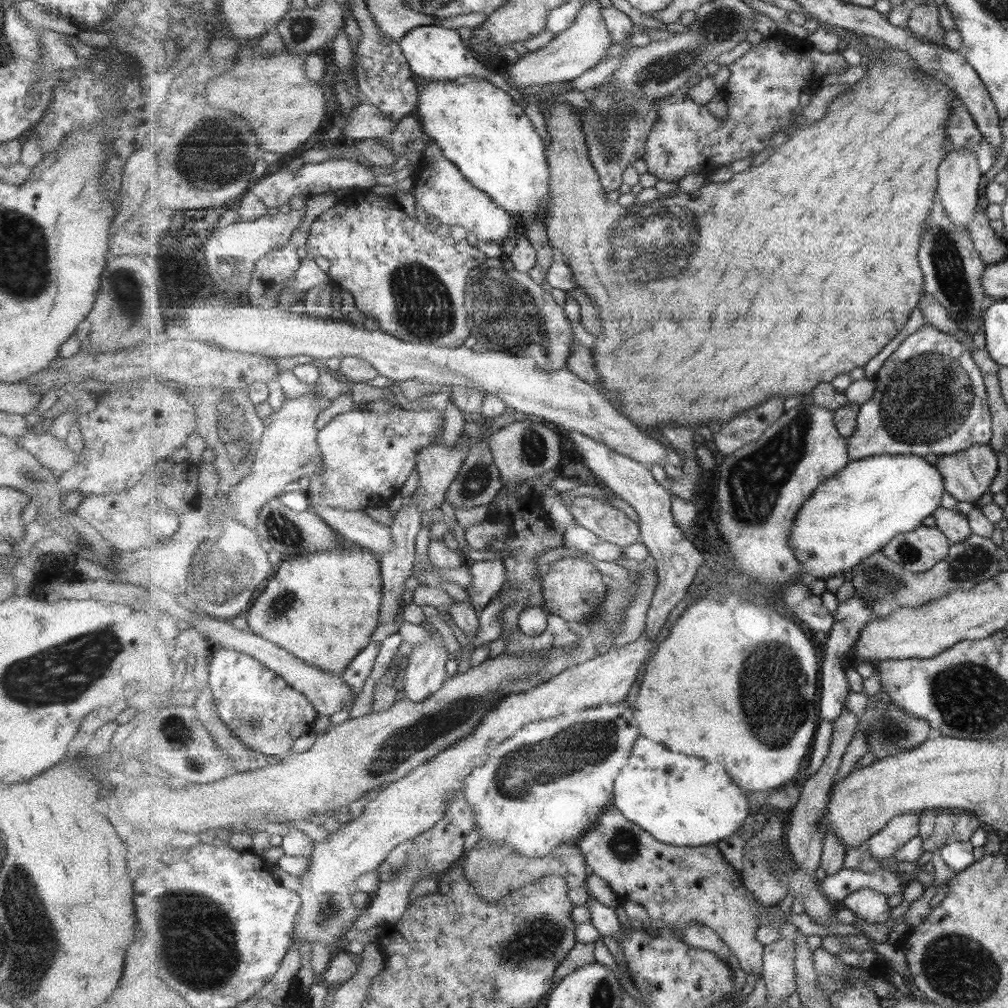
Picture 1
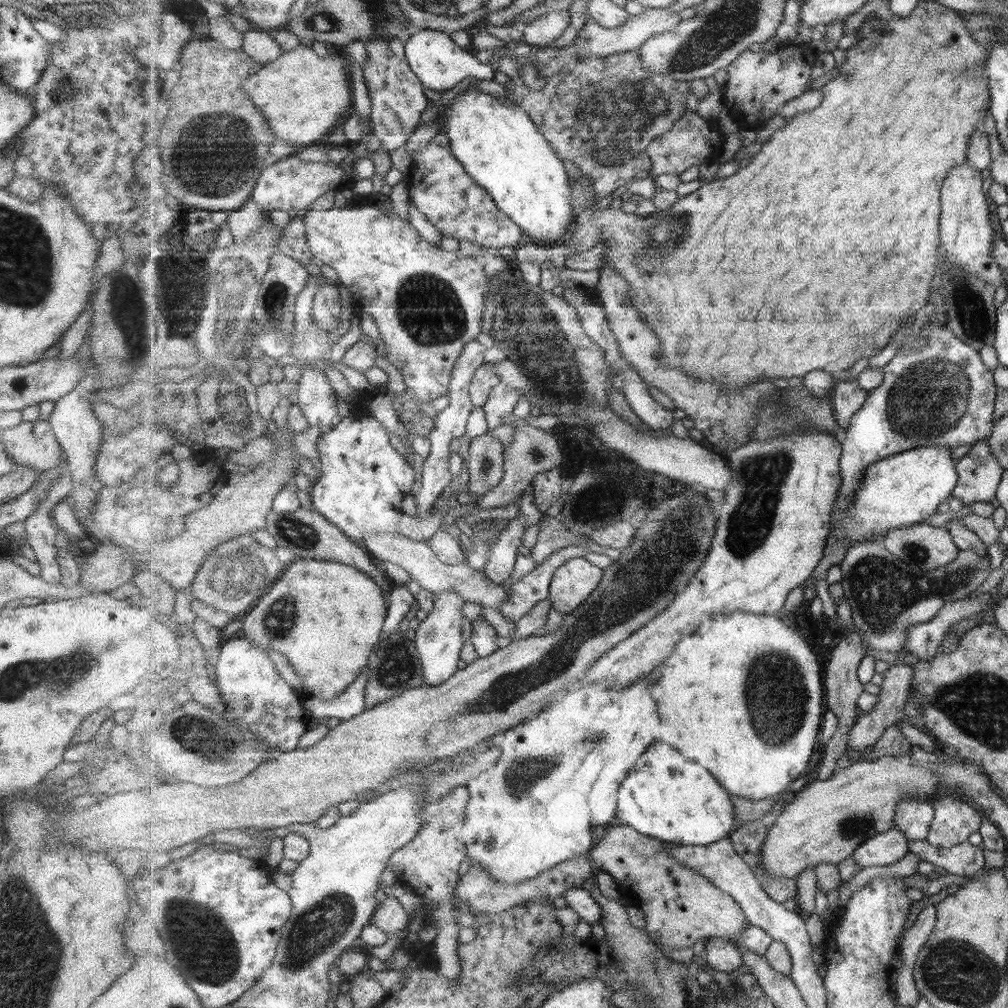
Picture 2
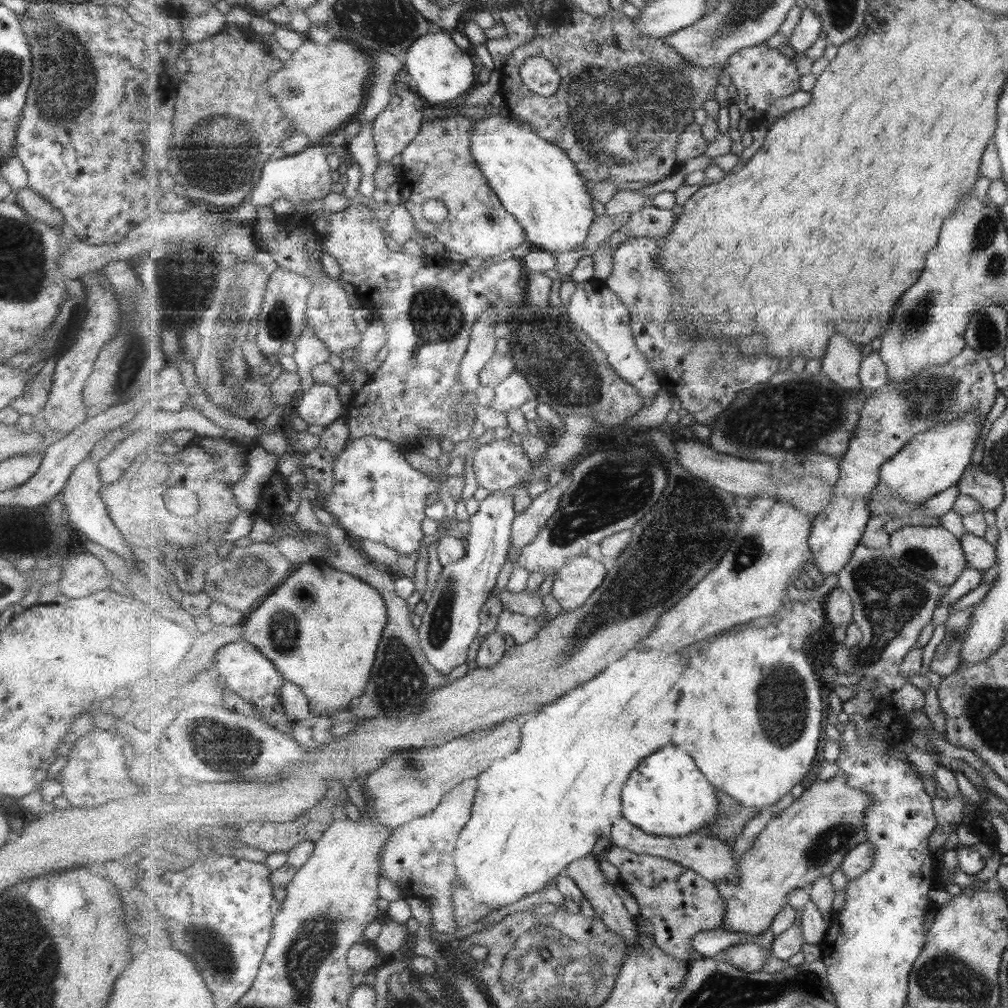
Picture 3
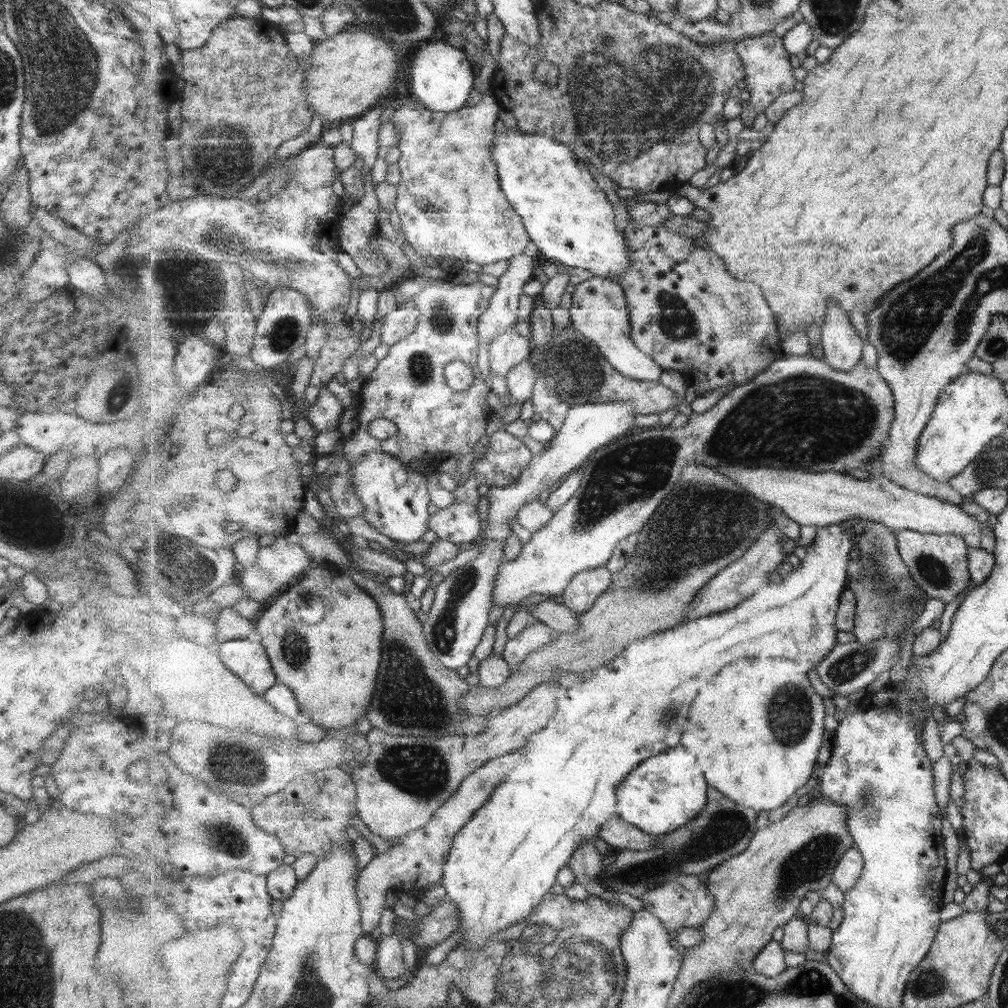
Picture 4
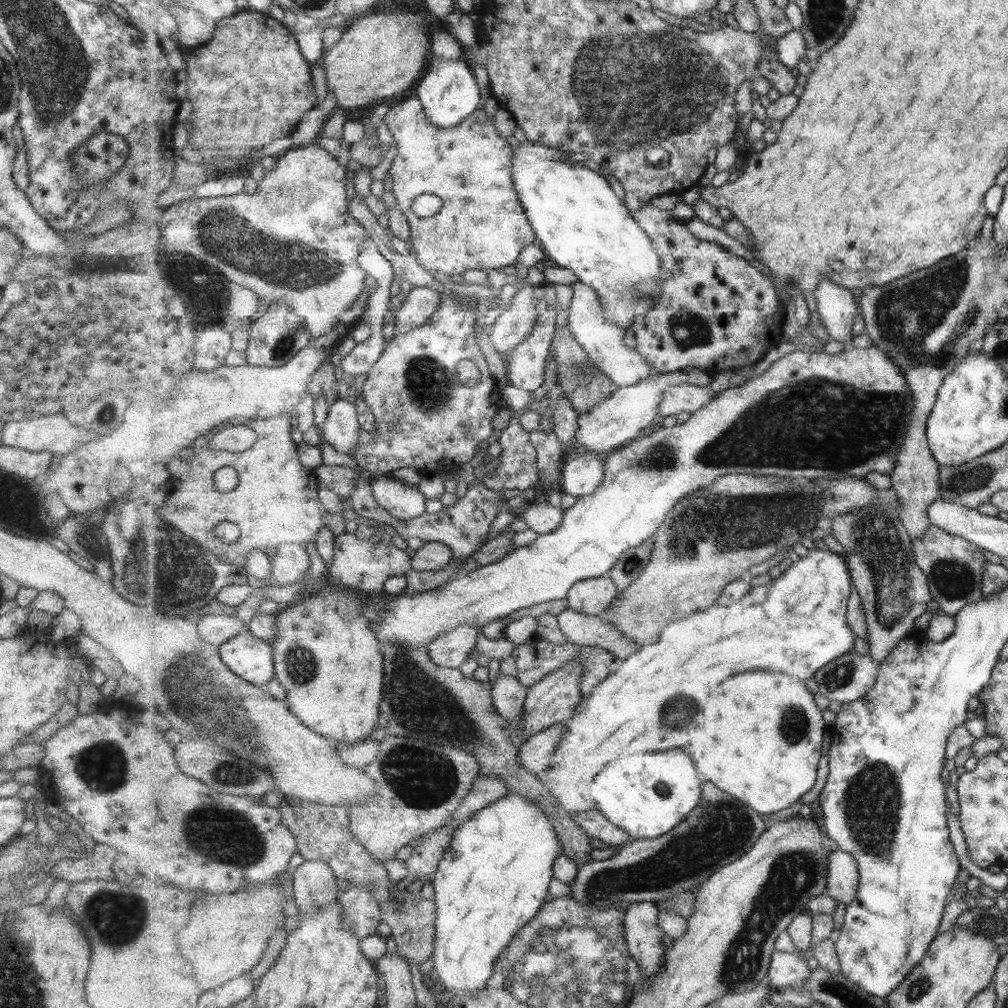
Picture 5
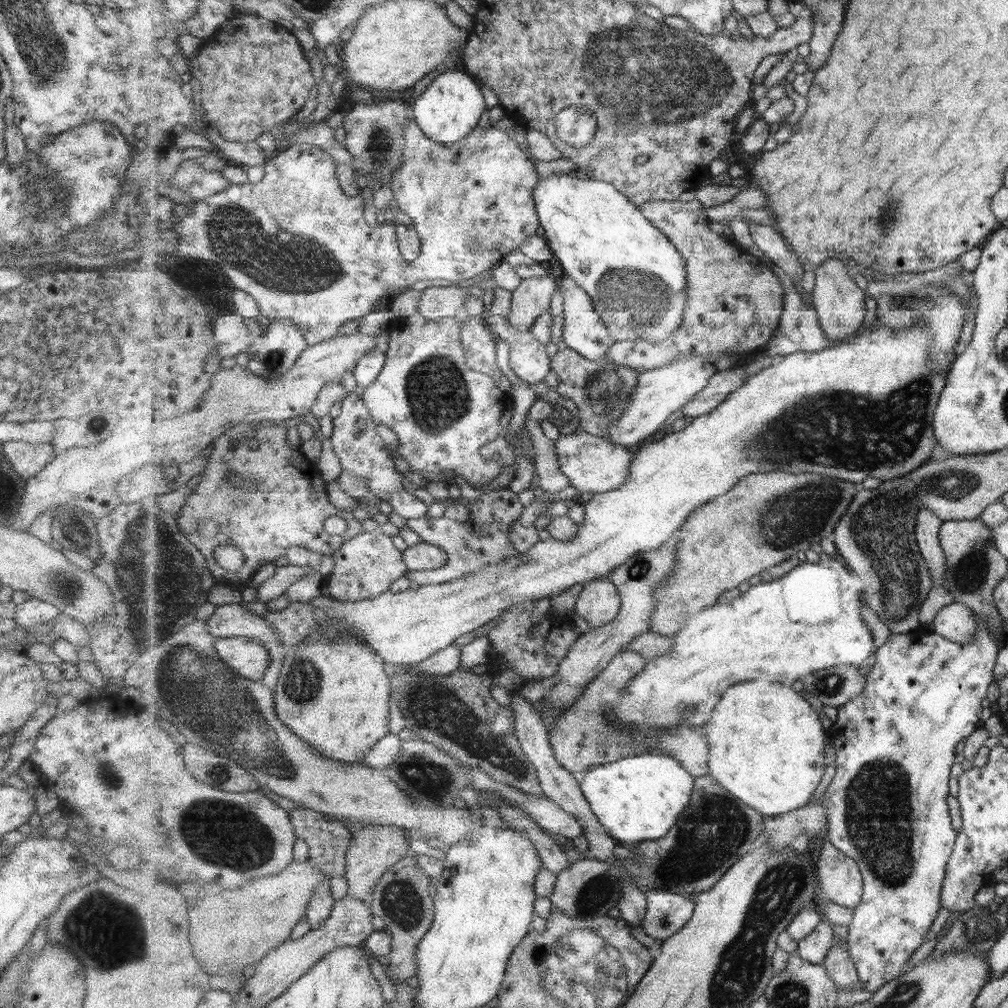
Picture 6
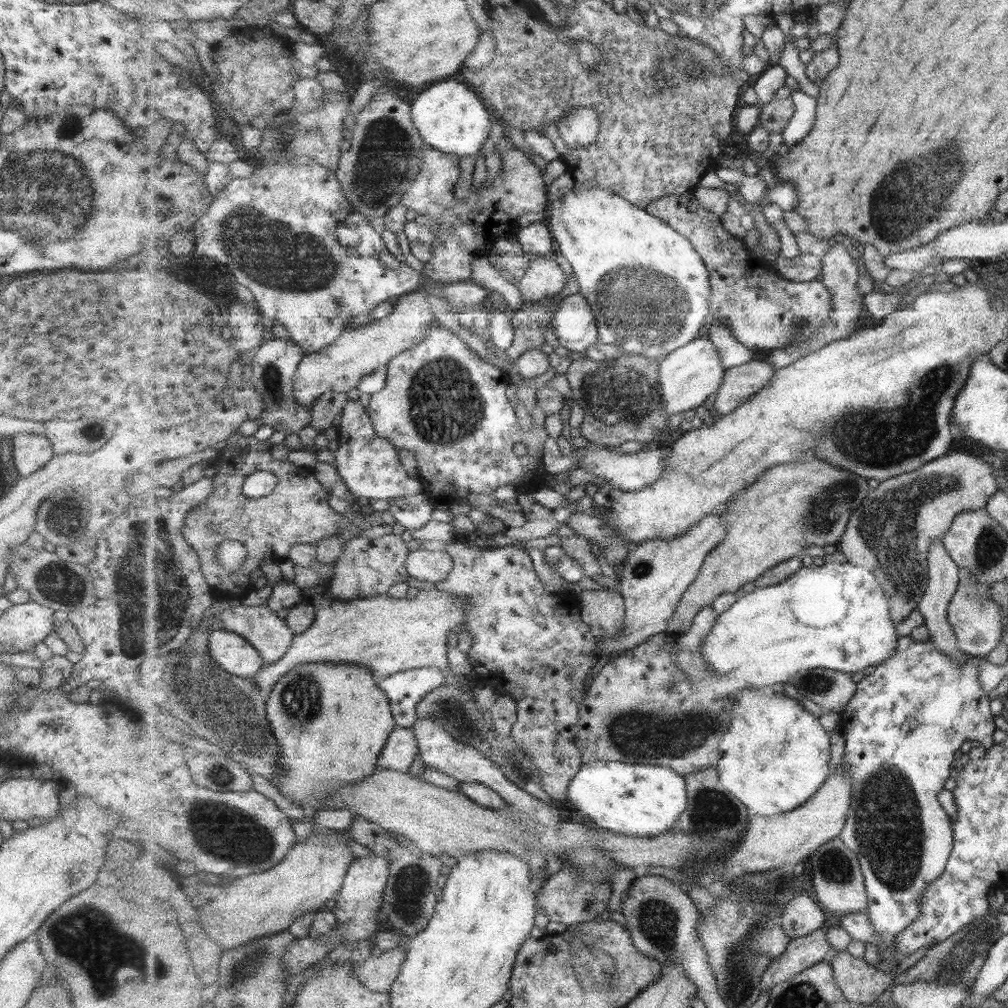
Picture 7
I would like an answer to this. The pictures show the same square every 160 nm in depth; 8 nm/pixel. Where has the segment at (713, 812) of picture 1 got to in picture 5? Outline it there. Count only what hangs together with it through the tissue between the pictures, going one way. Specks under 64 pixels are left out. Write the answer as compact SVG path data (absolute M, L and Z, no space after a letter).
M667 750L641 754L631 760L611 761L609 770L597 775L592 795L600 811L620 829L634 839L657 838L680 825L688 814L700 805L702 780L696 767L683 750Z

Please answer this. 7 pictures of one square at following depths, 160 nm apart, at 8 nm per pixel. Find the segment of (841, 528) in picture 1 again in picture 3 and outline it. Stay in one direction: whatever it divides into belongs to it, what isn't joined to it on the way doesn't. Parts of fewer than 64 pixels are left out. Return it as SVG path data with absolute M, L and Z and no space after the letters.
M969 409L955 421L917 435L880 468L880 483L890 488L893 497L899 495L911 503L927 502L937 493L955 485L963 476L985 420L977 409Z

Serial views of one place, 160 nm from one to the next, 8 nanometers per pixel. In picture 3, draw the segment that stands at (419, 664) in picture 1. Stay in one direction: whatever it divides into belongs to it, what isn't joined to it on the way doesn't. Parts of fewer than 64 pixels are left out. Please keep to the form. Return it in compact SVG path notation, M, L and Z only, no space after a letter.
M526 480L526 482L522 482L507 490L490 492L490 495L480 502L480 510L469 518L470 529L467 535L465 535L465 558L443 568L439 574L432 597L427 601L427 608L421 616L422 623L418 630L421 638L421 647L423 647L429 662L443 674L449 675L457 666L467 662L469 646L475 642L477 633L479 634L483 629L481 614L484 604L491 597L492 588L499 585L500 572L503 565L508 561L509 548L512 548L512 522L517 515L513 496L515 496L517 489L526 489L530 481Z

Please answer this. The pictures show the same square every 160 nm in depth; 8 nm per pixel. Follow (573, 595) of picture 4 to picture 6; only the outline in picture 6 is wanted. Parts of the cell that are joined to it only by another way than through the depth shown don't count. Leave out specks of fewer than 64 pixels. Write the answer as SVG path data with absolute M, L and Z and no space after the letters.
M601 578L582 588L574 607L594 629L610 623L619 614L621 605L622 596L613 579Z

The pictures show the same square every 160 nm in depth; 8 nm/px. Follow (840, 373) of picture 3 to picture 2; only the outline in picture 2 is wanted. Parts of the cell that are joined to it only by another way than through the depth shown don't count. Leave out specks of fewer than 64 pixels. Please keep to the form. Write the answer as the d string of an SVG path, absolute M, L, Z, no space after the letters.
M840 374L835 376L833 407L837 423L843 429L849 429L853 416L868 400L868 391L859 385L859 378L842 380Z

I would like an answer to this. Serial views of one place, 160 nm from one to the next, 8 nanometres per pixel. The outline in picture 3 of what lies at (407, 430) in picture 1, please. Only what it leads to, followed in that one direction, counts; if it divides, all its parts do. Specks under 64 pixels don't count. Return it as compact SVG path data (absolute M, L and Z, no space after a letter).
M365 436L346 442L333 465L332 491L319 496L318 503L329 512L348 534L380 542L399 554L413 554L424 539L425 503L431 494L447 490L457 501L465 490L463 473L458 476L438 476L435 481L428 474L415 470L397 443Z

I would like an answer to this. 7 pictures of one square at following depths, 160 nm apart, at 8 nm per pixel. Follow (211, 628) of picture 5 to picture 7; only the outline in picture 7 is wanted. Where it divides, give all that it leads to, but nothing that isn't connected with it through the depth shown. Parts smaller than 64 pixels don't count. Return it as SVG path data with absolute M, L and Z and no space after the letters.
M240 604L222 611L216 611L214 619L215 623L212 629L229 630L248 639L260 652L265 665L277 663L288 652L296 635L291 627L283 621L283 618L277 616L276 611L268 604L254 606Z

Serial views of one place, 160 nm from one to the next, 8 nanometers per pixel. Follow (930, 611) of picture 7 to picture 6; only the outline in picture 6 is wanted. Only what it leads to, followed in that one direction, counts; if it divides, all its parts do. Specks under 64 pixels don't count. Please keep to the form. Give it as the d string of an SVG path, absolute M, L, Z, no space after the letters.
M923 508L917 515L916 537L919 552L925 557L932 572L934 586L941 586L946 562L941 547L938 546L940 520L929 508Z

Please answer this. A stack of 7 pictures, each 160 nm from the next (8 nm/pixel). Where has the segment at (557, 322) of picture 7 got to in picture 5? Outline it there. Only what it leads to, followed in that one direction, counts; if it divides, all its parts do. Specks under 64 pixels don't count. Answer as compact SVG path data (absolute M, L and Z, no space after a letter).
M580 280L571 284L573 297L567 316L567 324L571 327L575 338L584 346L591 361L605 375L608 375L618 387L629 387L647 381L657 373L647 360L639 354L635 347L628 345L624 339L627 335L626 330L619 325L613 324L605 315L600 296L591 286L586 285Z

